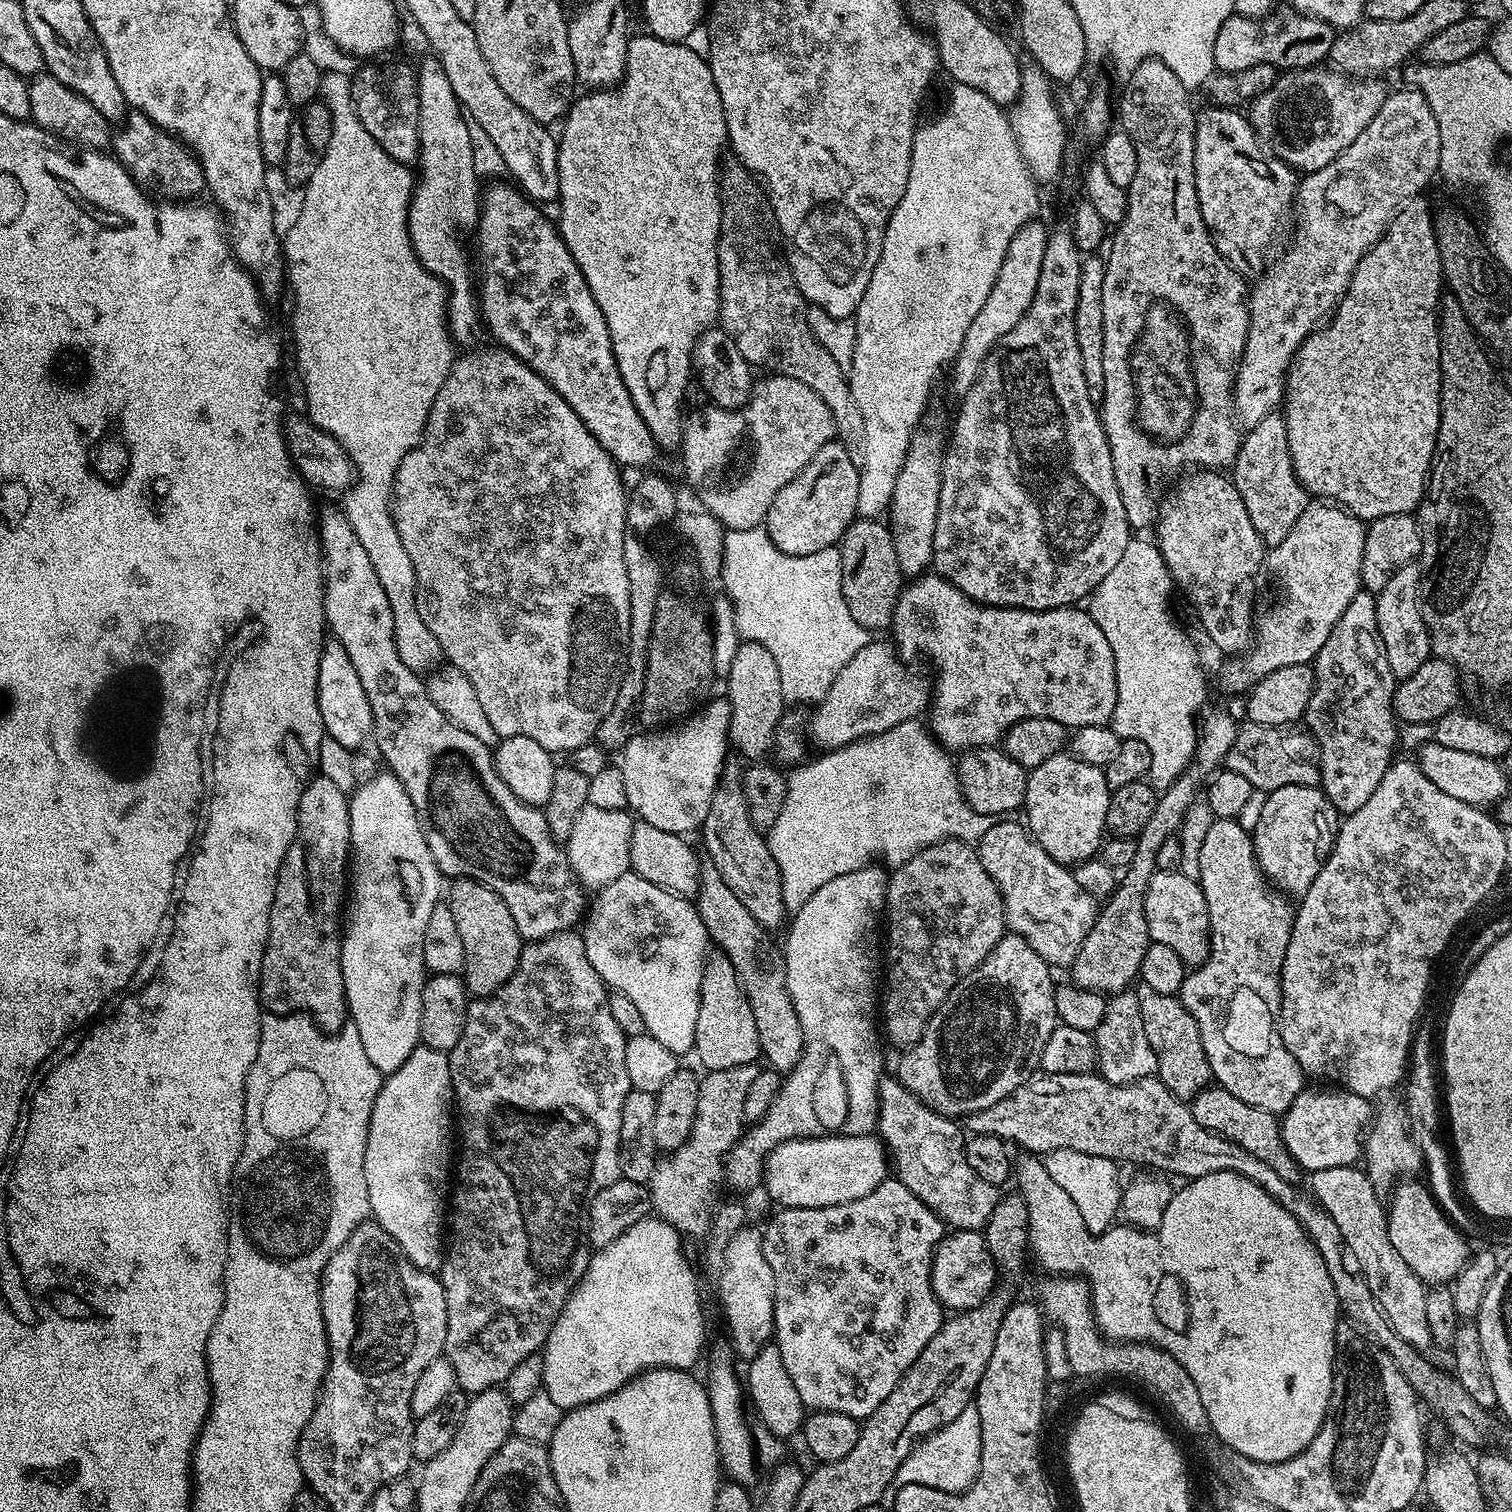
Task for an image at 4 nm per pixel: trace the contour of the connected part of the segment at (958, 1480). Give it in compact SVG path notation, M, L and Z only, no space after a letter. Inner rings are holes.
M975 1403L968 1404L954 1422L942 1426L916 1445L902 1462L895 1478L897 1485L917 1484L943 1492L965 1492L976 1481L982 1462L982 1422Z

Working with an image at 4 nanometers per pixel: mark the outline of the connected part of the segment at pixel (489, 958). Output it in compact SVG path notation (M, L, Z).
M456 878L451 881L452 889L447 889L446 903L450 906L450 914L454 914L454 922L458 926L458 935L462 937L462 950L466 950L466 966L462 973L464 987L473 997L493 996L502 985L516 972L520 961L522 937L514 922L514 914L506 906L506 902L490 886L477 880Z

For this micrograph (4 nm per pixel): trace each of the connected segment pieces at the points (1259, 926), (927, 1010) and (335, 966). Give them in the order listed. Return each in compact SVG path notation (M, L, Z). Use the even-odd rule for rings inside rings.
M1234 818L1213 819L1210 830L1206 830L1206 838L1202 841L1198 866L1201 877L1220 876L1220 893L1207 893L1209 905L1214 909L1212 949L1208 951L1204 964L1195 965L1185 975L1178 998L1186 1010L1190 1010L1194 1022L1198 1022L1198 1034L1202 1034L1202 1050L1206 1050L1213 1081L1219 1087L1230 1090L1234 1098L1242 1098L1242 1102L1250 1106L1283 1114L1306 1087L1306 1074L1294 1054L1286 1050L1276 1017L1280 1011L1282 958L1286 958L1286 946L1290 946L1290 934L1296 917L1293 901L1265 876L1256 861L1252 834L1238 826Z
M943 840L934 846L926 846L926 850L914 854L914 858L910 858L900 868L895 869L895 871L889 875L888 899L886 901L886 917L887 916L888 952L886 948L886 972L888 968L888 989L886 989L885 992L883 989L882 992L882 1032L887 1039L889 1036L894 1043L901 1044L901 1049L907 1050L918 1042L918 1038L922 1038L922 1034L928 1025L928 1019L938 1011L940 1003L948 997L954 985L956 985L963 976L973 972L974 969L992 953L994 946L998 946L1000 939L1004 937L1006 931L1004 903L1002 902L1002 894L998 890L994 878L990 878L990 874L986 874L986 866L982 866L979 851L977 851L971 843L962 840Z
M319 774L313 775L313 780L309 779L302 790L302 798L298 802L298 822L296 823L296 837L286 850L284 855L284 865L280 867L280 873L276 876L276 893L274 902L270 910L270 930L268 931L268 941L266 950L262 958L262 970L260 971L260 1002L267 1011L281 1014L307 1014L312 1017L317 1028L321 1032L335 1034L344 1027L349 1019L348 1002L344 998L344 983L342 982L342 966L340 965L340 942L342 939L342 912L340 916L340 902L342 894L346 892L346 877L350 872L350 849L352 839L350 838L350 810L348 802L349 793L343 792L335 782L330 782L330 778Z

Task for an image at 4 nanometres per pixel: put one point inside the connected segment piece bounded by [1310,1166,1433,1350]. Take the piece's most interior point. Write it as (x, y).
(1346, 1193)

